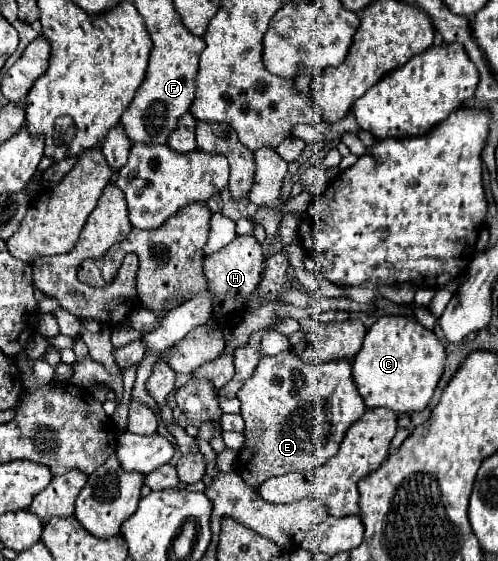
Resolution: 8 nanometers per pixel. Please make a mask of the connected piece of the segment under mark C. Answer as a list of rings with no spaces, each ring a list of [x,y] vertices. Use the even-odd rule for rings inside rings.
[[[384,316],[366,332],[364,346],[352,360],[352,378],[368,408],[388,408],[396,414],[412,414],[428,408],[444,372],[446,352],[434,332],[412,318]]]

